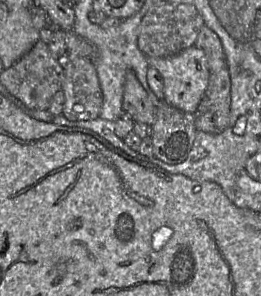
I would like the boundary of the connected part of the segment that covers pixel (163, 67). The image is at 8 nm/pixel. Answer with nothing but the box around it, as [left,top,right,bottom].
[147,46,210,113]

